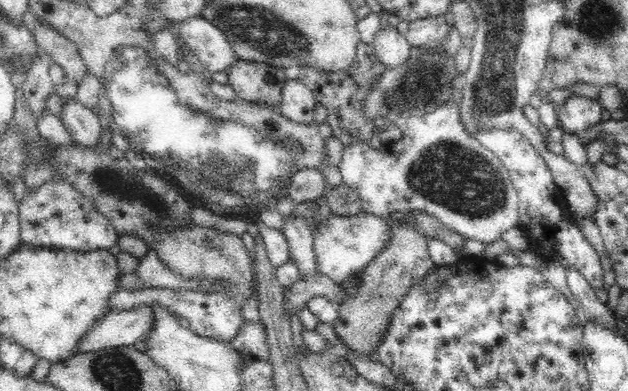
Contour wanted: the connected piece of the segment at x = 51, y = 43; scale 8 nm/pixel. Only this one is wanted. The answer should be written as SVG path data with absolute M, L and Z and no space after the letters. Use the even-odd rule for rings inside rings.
M45 22L35 23L35 37L37 44L46 49L46 53L53 58L53 63L60 65L66 76L66 84L81 83L86 73L85 64L75 48L75 43Z

